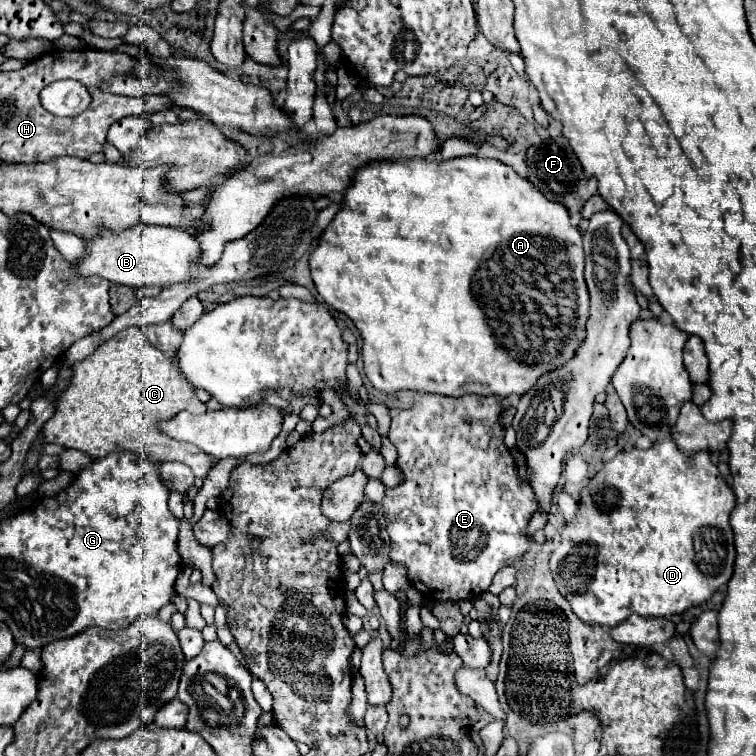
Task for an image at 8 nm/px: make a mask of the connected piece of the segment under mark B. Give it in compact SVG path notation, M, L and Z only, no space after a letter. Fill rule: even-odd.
M141 222L137 226L121 230L119 234L103 230L103 236L95 236L95 240L89 240L87 258L79 262L75 268L79 276L85 278L99 276L113 284L135 288L141 286L171 288L175 284L193 280L193 270L197 268L201 254L203 254L201 244L195 236L191 236L191 232Z

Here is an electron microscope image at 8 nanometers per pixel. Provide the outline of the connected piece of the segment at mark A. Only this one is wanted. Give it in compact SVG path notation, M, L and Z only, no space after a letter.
M463 156L447 162L407 158L375 162L355 174L351 188L345 194L343 206L325 228L317 250L311 254L309 266L311 278L323 300L331 308L345 312L361 332L365 376L379 392L393 394L401 390L417 390L455 398L473 392L481 396L507 398L511 394L527 394L535 386L539 376L553 372L555 368L563 366L563 362L569 362L579 346L585 342L585 324L589 320L589 292L583 276L585 252L581 238L583 236L579 228L571 224L569 212L563 204L547 200L527 178L521 178L511 166L503 164L501 160L481 156Z

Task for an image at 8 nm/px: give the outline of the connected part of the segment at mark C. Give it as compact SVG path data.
M131 326L117 332L117 336L99 344L91 356L75 362L71 370L71 380L55 400L55 412L41 430L45 442L81 450L91 458L107 456L107 452L115 450L133 450L157 462L183 462L193 468L197 478L207 474L213 458L193 444L175 442L157 430L159 420L169 420L181 410L203 414L207 408L195 396L195 388L191 388L177 364L153 348L141 328Z

